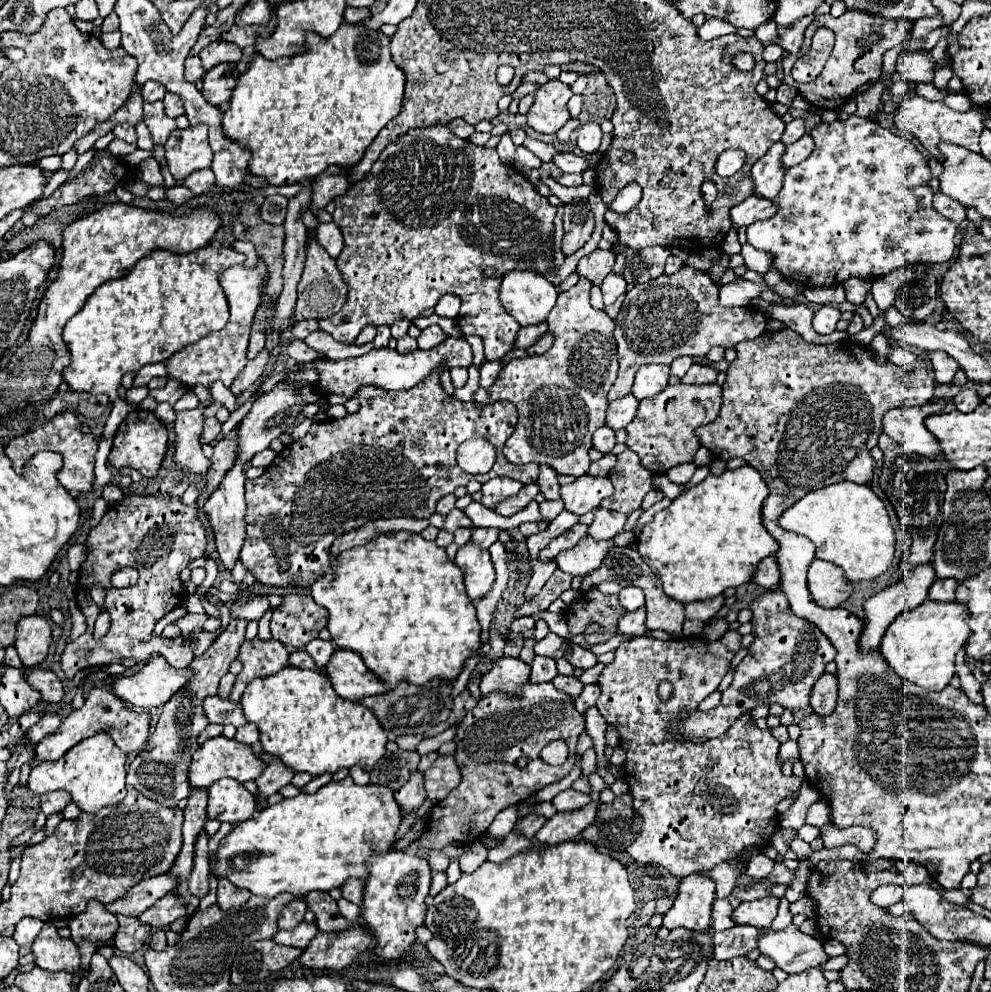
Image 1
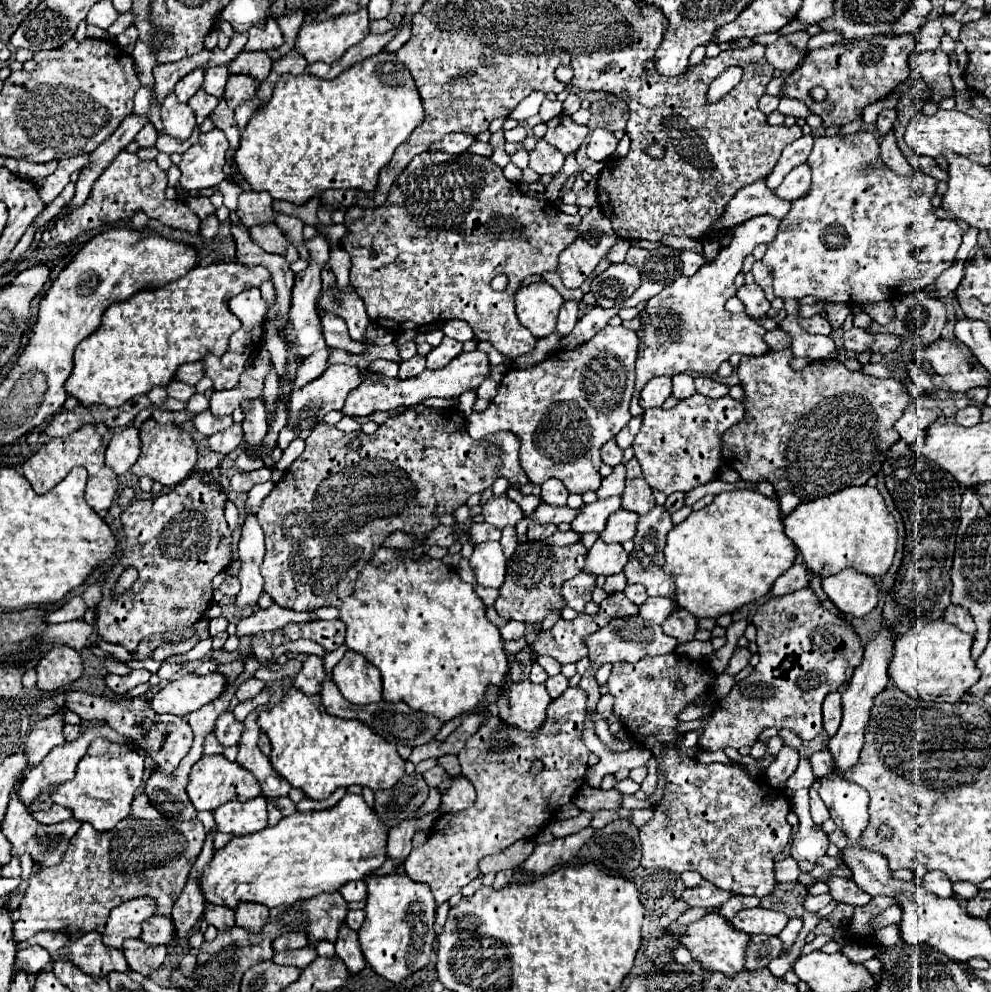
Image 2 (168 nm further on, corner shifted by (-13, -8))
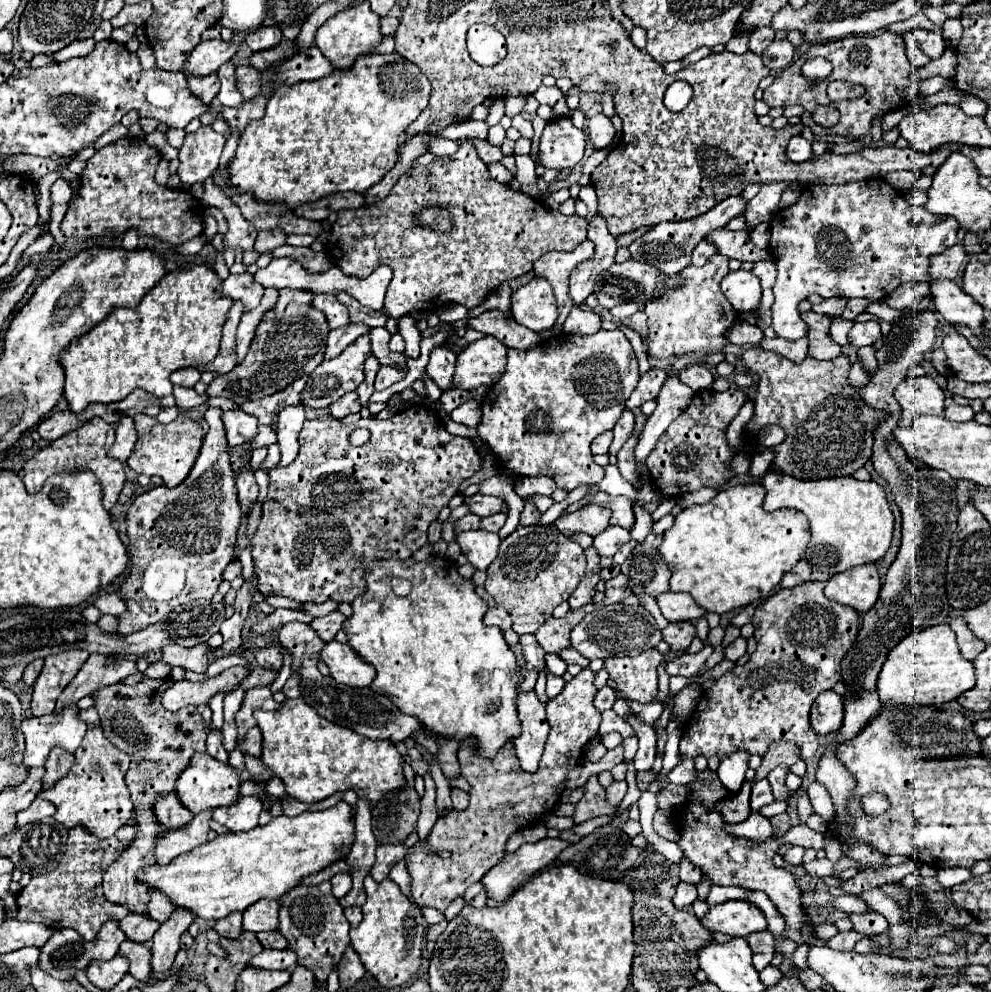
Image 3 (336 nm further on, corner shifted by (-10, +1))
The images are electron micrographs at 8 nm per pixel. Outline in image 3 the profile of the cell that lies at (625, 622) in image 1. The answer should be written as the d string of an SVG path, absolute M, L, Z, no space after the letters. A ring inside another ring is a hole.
M611 604L611 606L599 606L593 612L589 612L571 630L569 642L587 660L595 658L605 660L611 656L637 656L647 648L655 648L661 642L661 630L655 624L655 618L645 608Z

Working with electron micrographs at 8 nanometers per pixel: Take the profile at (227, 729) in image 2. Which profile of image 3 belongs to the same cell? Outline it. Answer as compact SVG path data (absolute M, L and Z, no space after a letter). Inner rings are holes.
M221 730L209 732L209 736L207 736L207 754L213 756L215 760L219 760L219 762L227 762L227 756L229 756L229 754L223 750Z

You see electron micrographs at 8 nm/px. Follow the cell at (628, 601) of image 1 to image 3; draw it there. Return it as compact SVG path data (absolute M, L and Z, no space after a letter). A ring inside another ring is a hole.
M685 592L661 594L657 596L657 604L669 622L695 622L697 618L707 614L707 610L695 604L695 600Z

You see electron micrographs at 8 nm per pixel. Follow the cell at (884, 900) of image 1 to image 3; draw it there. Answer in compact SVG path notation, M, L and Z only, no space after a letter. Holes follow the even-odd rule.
M867 912L867 914L851 914L851 922L853 922L853 930L863 934L863 936L875 936L887 930L889 922L885 920L883 914L879 912Z

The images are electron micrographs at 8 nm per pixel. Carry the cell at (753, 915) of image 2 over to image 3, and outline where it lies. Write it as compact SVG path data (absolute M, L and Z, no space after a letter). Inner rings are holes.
M725 902L711 906L701 918L701 924L711 932L723 932L729 936L747 936L751 932L767 930L767 920L759 908L751 908L747 902Z

